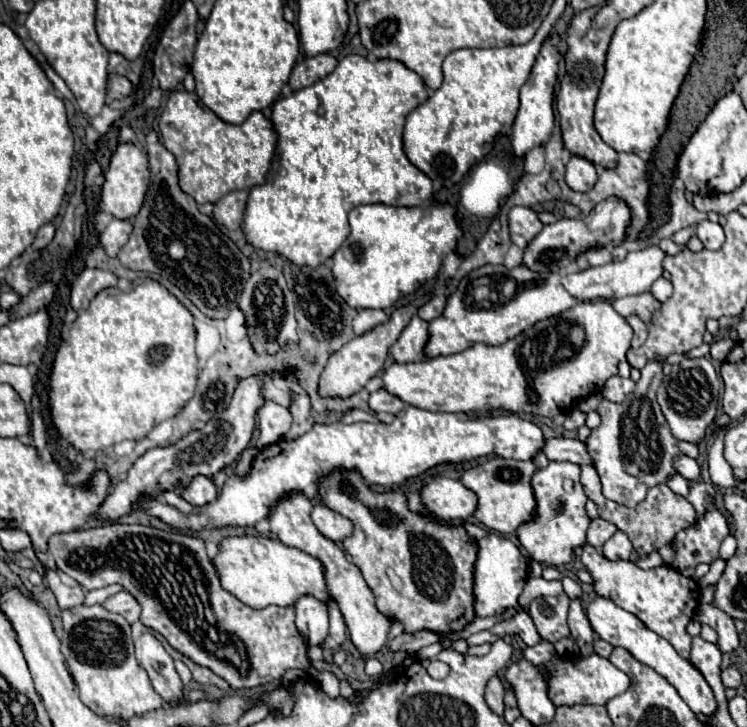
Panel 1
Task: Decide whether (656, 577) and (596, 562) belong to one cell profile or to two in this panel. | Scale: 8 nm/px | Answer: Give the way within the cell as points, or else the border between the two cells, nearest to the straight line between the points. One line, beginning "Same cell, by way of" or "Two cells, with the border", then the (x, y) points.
Same cell, by way of (600, 572)

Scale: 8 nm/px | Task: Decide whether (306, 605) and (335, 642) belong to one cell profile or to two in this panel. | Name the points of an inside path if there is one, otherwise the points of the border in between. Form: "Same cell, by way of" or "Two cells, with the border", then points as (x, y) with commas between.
Two cells, with the border (320, 646), (323, 643), (323, 640), (325, 640), (325, 638), (327, 637), (327, 632), (329, 629), (328, 607), (330, 605)

